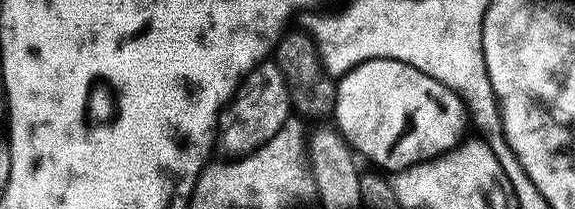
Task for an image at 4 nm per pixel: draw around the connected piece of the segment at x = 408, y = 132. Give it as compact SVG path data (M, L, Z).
M371 59L354 67L349 74L339 79L335 118L335 125L351 149L357 155L365 154L373 162L373 167L384 172L408 170L420 162L430 162L456 150L461 145L460 137L463 136L464 129L470 126L470 114L459 94L455 94L449 86L426 76L426 72L418 72L418 68L394 59Z

